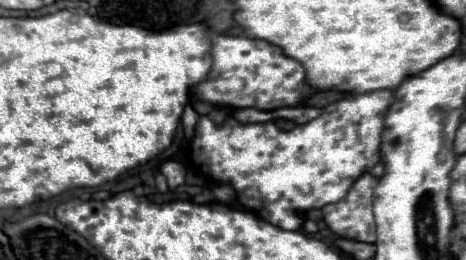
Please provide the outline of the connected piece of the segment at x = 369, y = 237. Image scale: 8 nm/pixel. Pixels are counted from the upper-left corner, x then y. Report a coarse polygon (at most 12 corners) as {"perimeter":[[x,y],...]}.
{"perimeter":[[363,173],[339,203],[321,209],[341,237],[373,243],[377,177]]}

